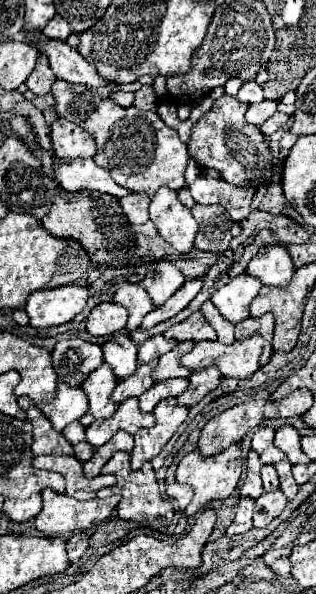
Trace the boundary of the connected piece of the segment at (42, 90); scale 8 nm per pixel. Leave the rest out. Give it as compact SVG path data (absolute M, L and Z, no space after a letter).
M41 54L37 58L37 64L35 64L35 70L31 72L31 76L25 80L27 88L37 94L37 96L47 96L51 92L51 86L55 82L55 74L51 72L49 68L49 62L47 62L47 56Z

